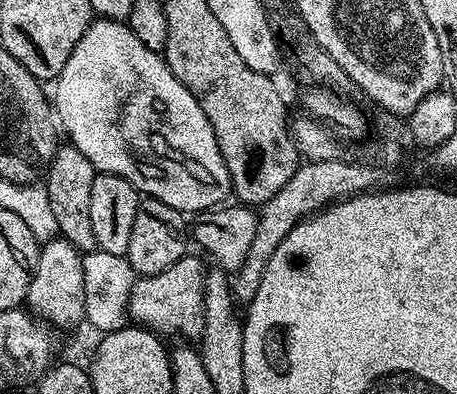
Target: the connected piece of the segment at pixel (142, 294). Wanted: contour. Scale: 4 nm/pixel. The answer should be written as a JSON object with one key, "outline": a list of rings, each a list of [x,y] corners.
{"outline":[[[186,256],[163,272],[138,277],[129,297],[129,318],[161,336],[182,334],[185,340],[200,339],[205,327],[206,273],[207,266],[199,259]]]}

